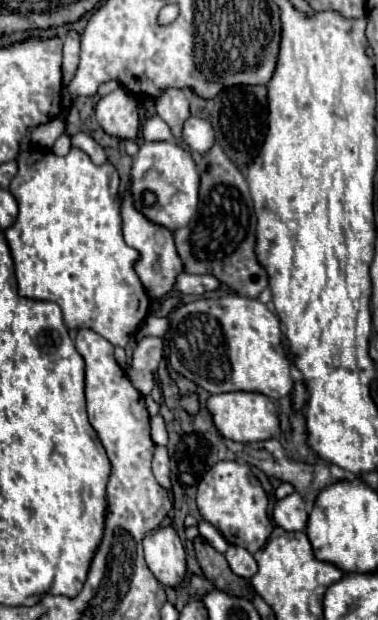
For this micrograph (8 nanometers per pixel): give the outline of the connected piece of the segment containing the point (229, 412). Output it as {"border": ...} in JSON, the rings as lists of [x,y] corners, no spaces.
{"border":[[[224,392],[206,400],[206,410],[212,416],[216,430],[236,442],[260,442],[278,434],[278,414],[270,398],[258,392]]]}

